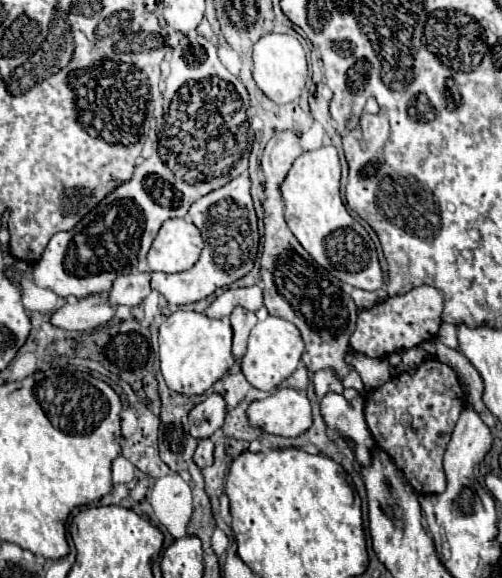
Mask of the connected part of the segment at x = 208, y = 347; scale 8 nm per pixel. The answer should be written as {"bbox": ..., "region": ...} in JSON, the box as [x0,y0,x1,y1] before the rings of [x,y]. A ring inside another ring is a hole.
{"bbox":[159,310,233,396],"region":[[[177,310],[159,328],[159,358],[167,386],[187,396],[205,394],[233,366],[231,354],[231,322],[229,318],[209,318],[207,314]]]}

